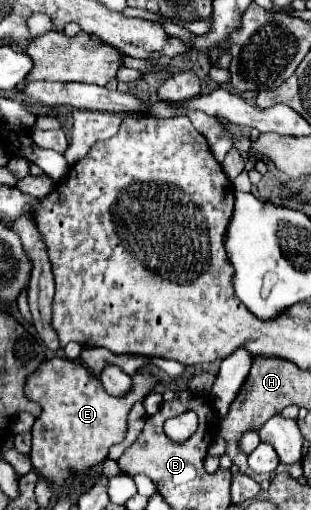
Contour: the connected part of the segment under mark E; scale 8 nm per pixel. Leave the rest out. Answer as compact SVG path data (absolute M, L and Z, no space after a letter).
M60 357L42 361L42 365L38 365L38 369L26 377L26 399L32 399L42 407L42 415L32 427L34 469L38 469L38 473L50 483L68 487L74 481L70 469L76 469L78 475L84 475L92 467L100 465L106 459L108 449L124 441L126 417L132 405L150 395L156 385L156 375L142 367L132 375L130 393L114 397L106 393L100 379L82 367L80 361Z

